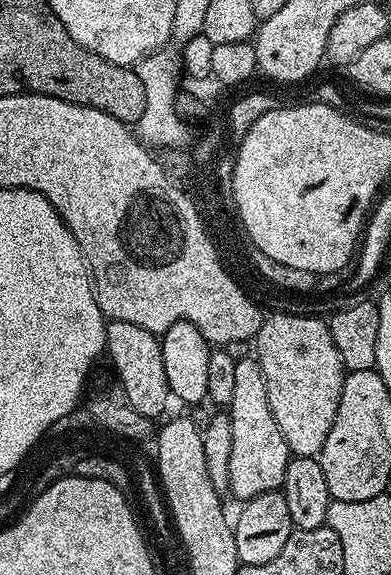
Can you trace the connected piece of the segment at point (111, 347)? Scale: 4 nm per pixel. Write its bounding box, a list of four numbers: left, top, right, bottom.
[104,321,170,418]

